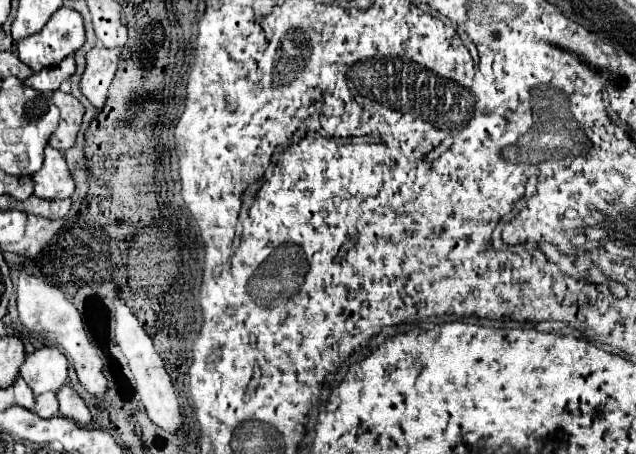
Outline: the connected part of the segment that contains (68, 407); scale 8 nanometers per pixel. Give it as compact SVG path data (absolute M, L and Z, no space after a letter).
M65 384L57 392L57 398L59 398L59 406L61 406L61 414L63 416L71 418L79 426L87 426L91 422L91 412L89 412L87 404L83 402L83 398L71 386Z

